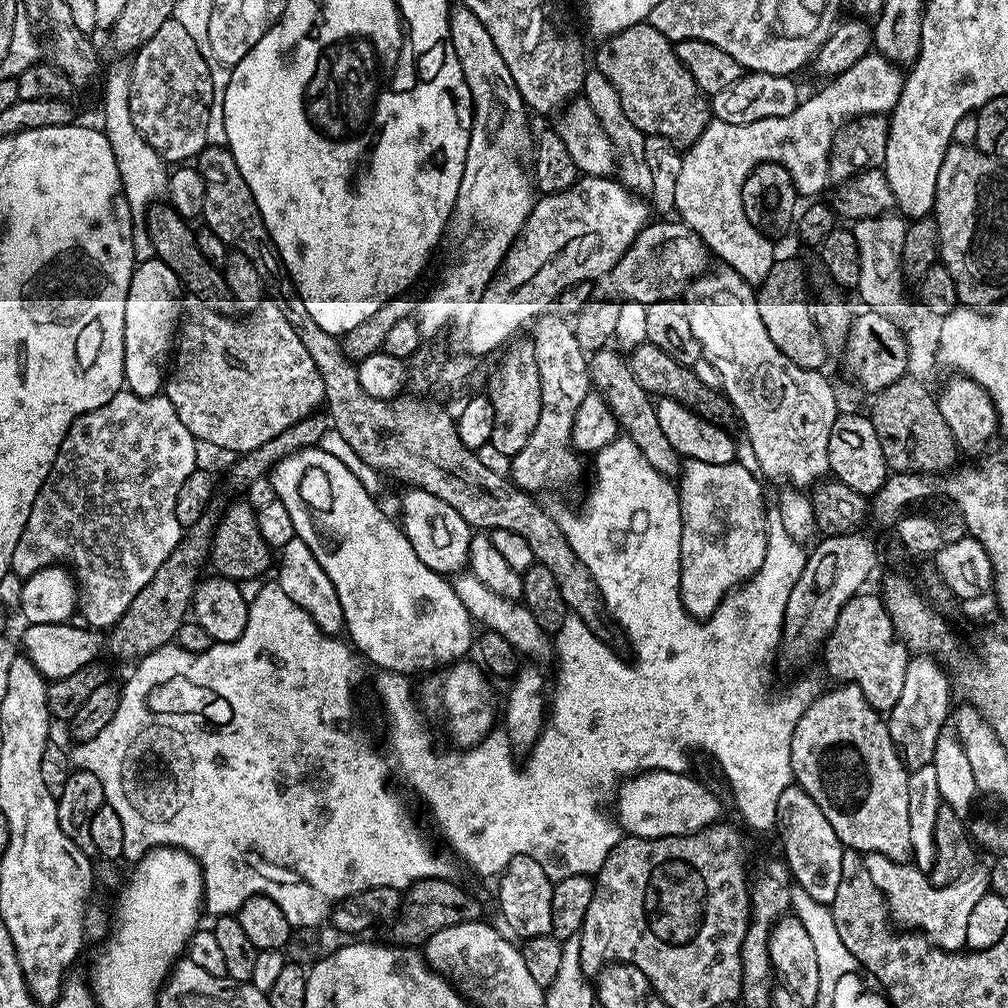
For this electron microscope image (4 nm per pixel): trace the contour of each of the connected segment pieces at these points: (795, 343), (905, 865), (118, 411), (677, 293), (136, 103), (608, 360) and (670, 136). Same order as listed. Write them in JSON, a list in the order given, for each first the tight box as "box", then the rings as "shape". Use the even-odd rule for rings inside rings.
[{"box":[756,258,830,370],"shape":[[[780,258],[772,265],[770,274],[766,274],[764,283],[759,285],[756,301],[762,322],[766,322],[766,334],[770,334],[770,342],[774,342],[774,346],[778,346],[778,350],[782,350],[790,362],[803,368],[820,370],[825,367],[823,364],[828,360],[830,349],[816,328],[809,296],[810,284],[808,288],[803,266],[796,260]]]},{"box":[864,853,990,952],"shape":[[[867,853],[864,865],[866,870],[870,870],[870,878],[874,878],[874,886],[882,890],[893,925],[927,936],[935,947],[944,952],[958,952],[965,947],[970,913],[990,890],[987,871],[968,871],[964,873],[963,879],[939,888],[931,884],[929,873],[920,871],[915,863],[891,860],[886,854]]]},{"box":[11,390,198,630],"shape":[[[122,390],[118,394],[114,394],[114,398],[110,398],[110,402],[106,402],[106,406],[98,406],[98,410],[88,412],[85,416],[79,416],[66,434],[60,447],[60,455],[57,456],[34,506],[30,510],[30,518],[26,522],[26,526],[22,530],[22,538],[18,538],[18,546],[14,550],[11,571],[17,572],[20,578],[27,578],[43,568],[66,566],[76,578],[80,599],[78,612],[81,617],[84,615],[83,623],[93,630],[113,629],[126,614],[127,608],[137,597],[139,591],[150,583],[161,564],[166,562],[171,551],[179,545],[182,537],[182,525],[176,517],[176,499],[178,490],[182,490],[182,482],[186,482],[186,478],[190,478],[190,474],[197,471],[196,448],[198,449],[197,440],[190,434],[190,430],[186,430],[186,426],[182,426],[182,418],[178,418],[178,410],[174,410],[174,406],[170,406],[168,397],[163,394],[135,396],[133,392]]]},{"box":[601,220,710,304],"shape":[[[656,220],[646,224],[626,254],[607,275],[601,277],[605,299],[632,300],[640,304],[679,299],[696,277],[704,274],[710,253],[697,232],[687,224],[674,220]]]},{"box":[128,18,212,166],"shape":[[[175,18],[163,22],[154,36],[135,53],[136,61],[132,64],[132,76],[128,85],[128,105],[130,118],[134,118],[134,126],[138,126],[138,134],[146,138],[146,142],[169,165],[180,166],[191,156],[199,154],[209,143],[207,132],[212,120],[212,72],[208,69],[209,57],[200,53],[194,46],[194,38],[186,34],[182,22]]]},{"box":[588,347,682,478],"shape":[[[615,347],[599,348],[588,356],[588,376],[592,379],[592,388],[603,390],[602,395],[608,401],[608,408],[617,418],[619,427],[626,431],[627,439],[633,440],[642,450],[646,462],[658,470],[658,474],[669,478],[679,477],[682,471],[682,457],[670,446],[670,438],[662,434],[662,426],[658,422],[656,404],[634,378],[627,359]],[[600,388],[608,388],[606,390]]]},{"box":[595,23,713,146],"shape":[[[650,23],[635,24],[626,30],[616,32],[607,37],[604,44],[596,52],[595,71],[606,74],[610,78],[610,86],[618,90],[618,98],[622,102],[622,114],[638,126],[638,130],[645,137],[660,135],[677,146],[690,146],[702,135],[709,131],[710,121],[713,119],[709,97],[694,82],[694,78],[688,73],[688,67],[680,62],[673,41],[666,38]]]}]

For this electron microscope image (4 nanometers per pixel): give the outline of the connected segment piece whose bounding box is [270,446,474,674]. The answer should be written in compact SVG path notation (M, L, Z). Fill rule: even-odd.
M318 446L298 450L276 462L270 479L276 490L276 499L290 510L296 539L310 546L322 570L326 570L330 582L334 582L338 602L342 602L347 639L363 659L365 656L370 663L377 664L377 669L385 672L435 673L463 661L471 648L473 651L474 621L466 606L462 606L462 598L454 594L451 579L430 570L430 566L414 554L414 546L410 546L410 538L406 538L403 527L397 521L395 524L376 505L377 497L368 492L366 486L362 486L362 482L358 482L358 478L354 478L338 458L334 458L334 454L326 454L326 450Z

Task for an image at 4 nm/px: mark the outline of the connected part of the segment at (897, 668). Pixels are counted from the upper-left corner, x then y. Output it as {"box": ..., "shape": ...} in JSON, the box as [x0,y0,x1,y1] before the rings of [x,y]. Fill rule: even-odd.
{"box":[822,594,910,714],"shape":[[[858,594],[842,606],[842,614],[838,614],[838,622],[834,622],[834,630],[823,645],[822,657],[829,674],[836,679],[833,681],[858,685],[877,712],[888,714],[901,697],[910,649],[896,635],[883,599],[864,595]]]}

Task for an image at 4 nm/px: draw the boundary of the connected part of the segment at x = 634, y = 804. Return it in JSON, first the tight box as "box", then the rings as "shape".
{"box":[614,770,721,838],"shape":[[[649,770],[646,772],[639,773],[635,776],[627,777],[619,785],[618,791],[614,796],[614,804],[616,800],[616,812],[620,815],[620,820],[618,819],[618,824],[621,829],[629,836],[641,836],[642,838],[666,838],[667,836],[685,836],[686,834],[694,834],[698,830],[703,828],[709,828],[710,825],[717,823],[721,819],[720,816],[720,800],[707,788],[704,784],[699,784],[698,781],[692,777],[692,774],[685,774],[682,772],[657,772],[655,770]]]}

